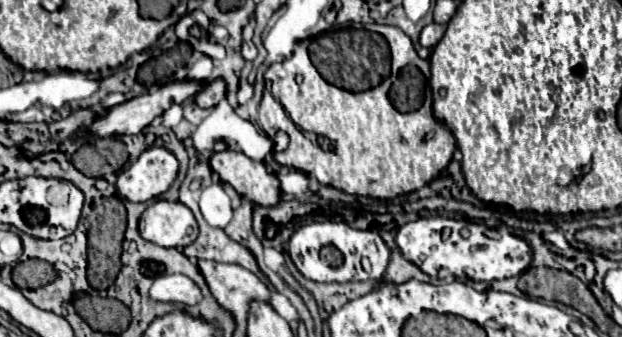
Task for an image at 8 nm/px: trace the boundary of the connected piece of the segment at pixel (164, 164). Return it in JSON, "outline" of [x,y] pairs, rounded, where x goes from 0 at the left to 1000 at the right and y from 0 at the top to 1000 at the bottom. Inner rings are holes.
{"outline":[[[238,439],[206,493],[186,540],[186,564],[209,599],[238,599],[264,576],[286,522],[286,475],[267,439]]]}

